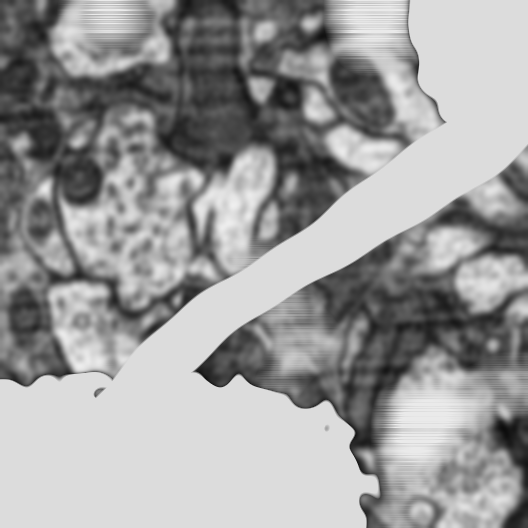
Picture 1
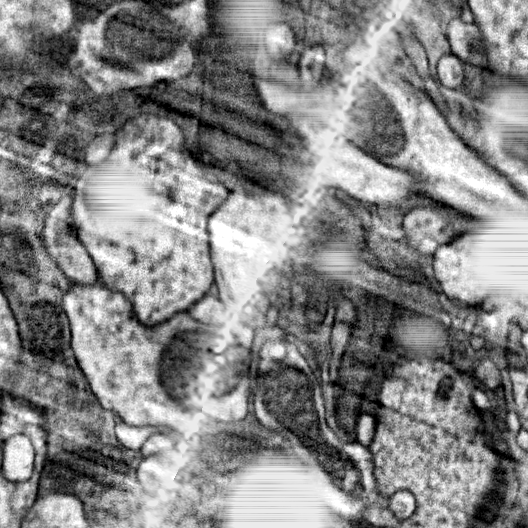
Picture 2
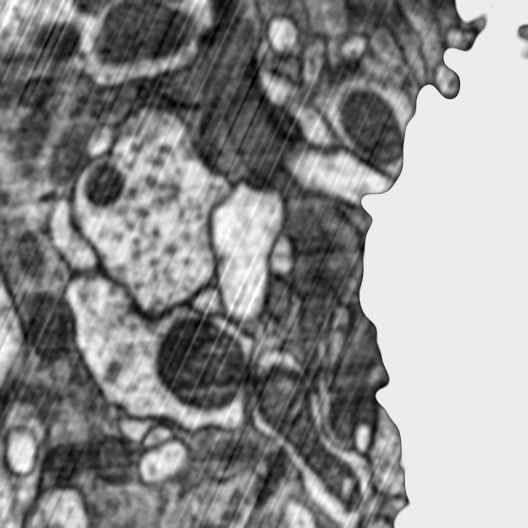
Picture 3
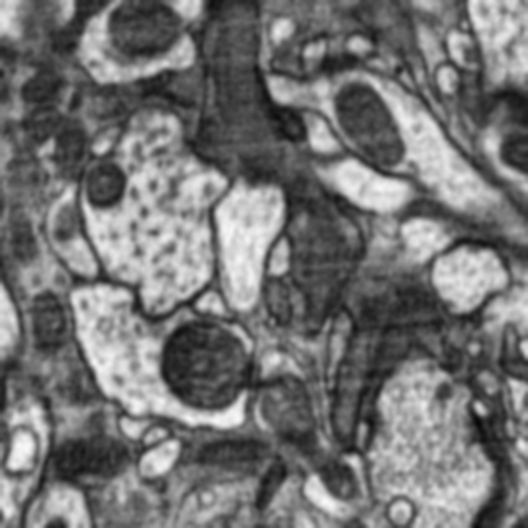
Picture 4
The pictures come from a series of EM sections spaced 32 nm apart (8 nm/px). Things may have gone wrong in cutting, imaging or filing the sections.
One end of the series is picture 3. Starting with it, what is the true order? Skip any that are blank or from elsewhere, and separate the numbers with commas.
3, 2, 4, 1

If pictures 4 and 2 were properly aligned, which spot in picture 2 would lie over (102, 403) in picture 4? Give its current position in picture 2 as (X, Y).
(99, 411)

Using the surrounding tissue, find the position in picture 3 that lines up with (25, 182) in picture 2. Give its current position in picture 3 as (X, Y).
(28, 174)

